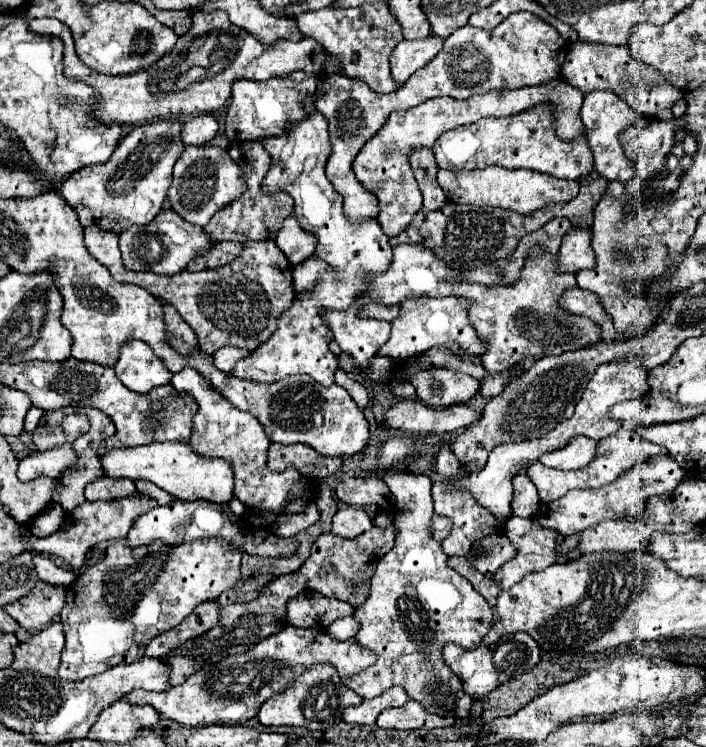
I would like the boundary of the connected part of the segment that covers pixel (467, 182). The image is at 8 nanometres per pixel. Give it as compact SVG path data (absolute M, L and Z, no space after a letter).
M486 167L474 171L438 171L438 183L444 189L446 197L454 203L470 203L480 207L502 207L518 213L532 213L552 201L570 201L578 195L578 181L556 179L546 173L528 171L528 169L504 169L504 167Z

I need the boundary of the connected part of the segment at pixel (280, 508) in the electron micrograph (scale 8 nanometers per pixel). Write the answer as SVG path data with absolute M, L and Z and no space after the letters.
M186 367L173 375L171 384L178 394L196 399L198 415L192 423L192 437L188 445L206 457L226 457L234 465L234 495L252 509L272 511L276 515L302 513L310 505L314 481L304 477L296 467L288 467L280 473L274 473L266 467L267 450L270 440L258 419L250 413L244 413L232 407L218 391L214 391L206 379L194 368Z

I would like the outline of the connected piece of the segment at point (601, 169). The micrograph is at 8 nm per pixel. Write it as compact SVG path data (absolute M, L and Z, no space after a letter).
M594 91L584 97L580 117L588 131L588 143L592 147L592 155L594 155L594 169L608 181L614 181L614 179L630 181L634 177L634 163L630 161L630 157L626 155L626 151L620 143L620 133L626 127L634 125L640 115L636 111L632 111L632 107L628 107L628 103L624 103L622 99L616 99L616 95L612 95L610 91Z

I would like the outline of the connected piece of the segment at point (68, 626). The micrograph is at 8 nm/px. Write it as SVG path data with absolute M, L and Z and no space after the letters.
M220 537L180 543L176 547L162 543L160 539L140 547L128 547L122 539L112 541L106 549L106 557L100 563L88 567L88 571L78 575L78 579L66 587L66 603L64 611L60 613L66 645L62 651L58 675L68 681L82 681L110 669L112 665L132 663L144 657L146 643L154 635L176 627L184 617L192 613L198 603L212 601L224 591L236 587L240 581L240 559L242 549Z

